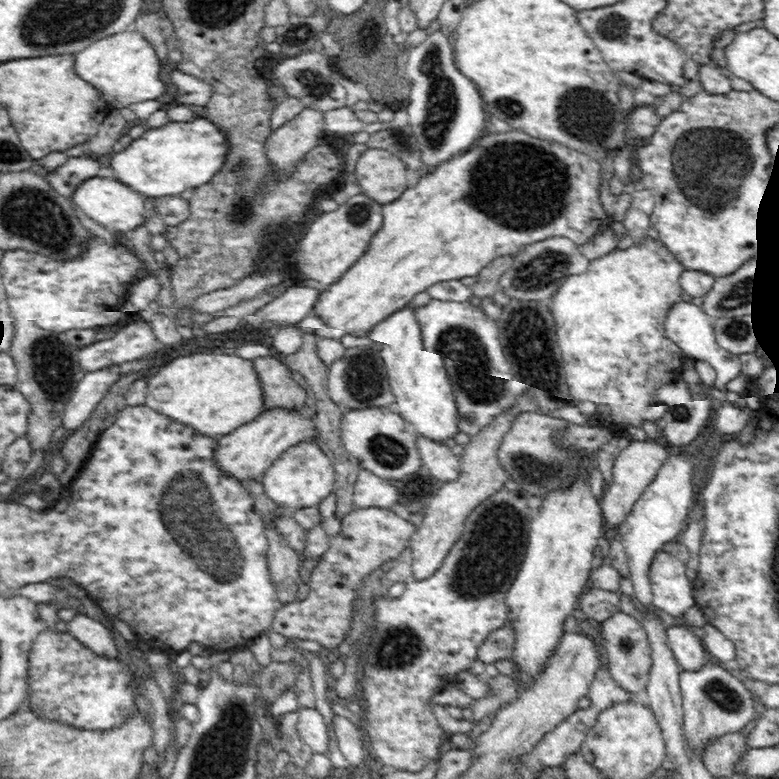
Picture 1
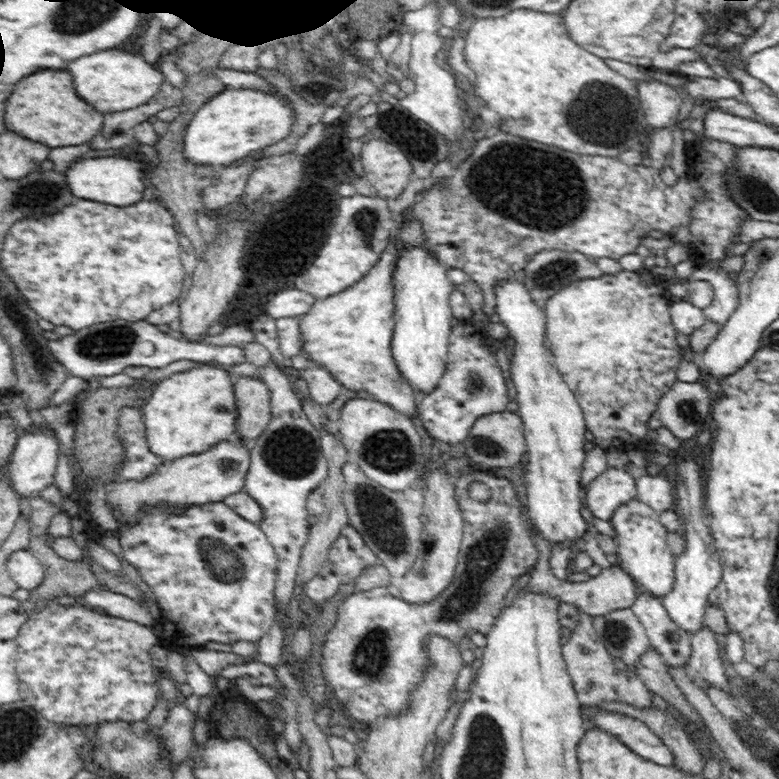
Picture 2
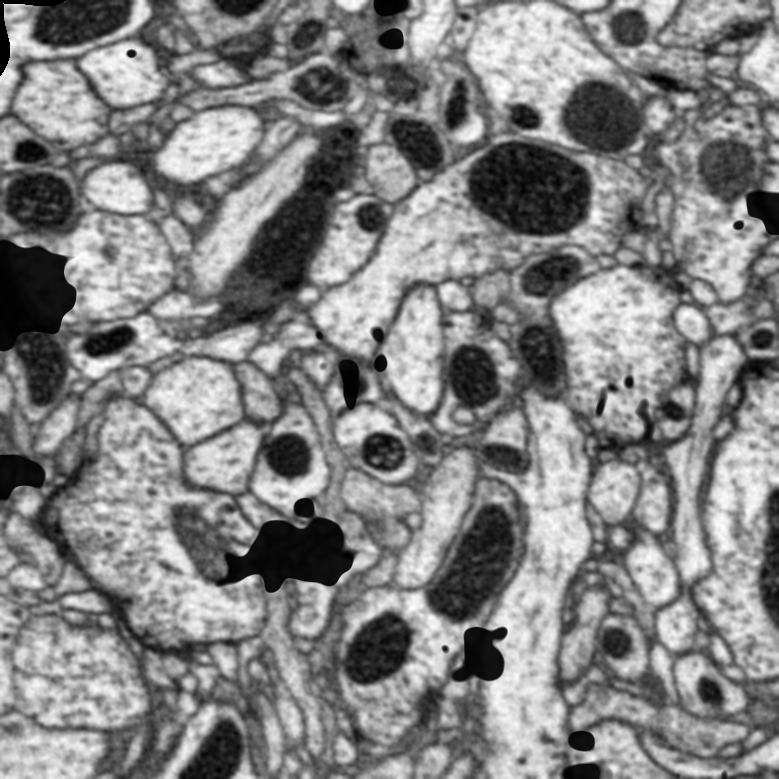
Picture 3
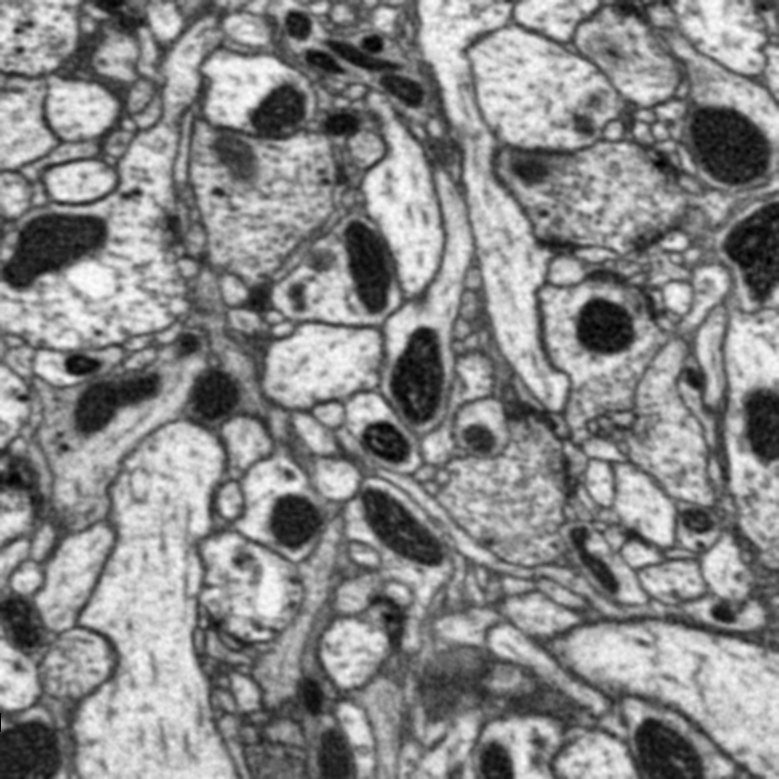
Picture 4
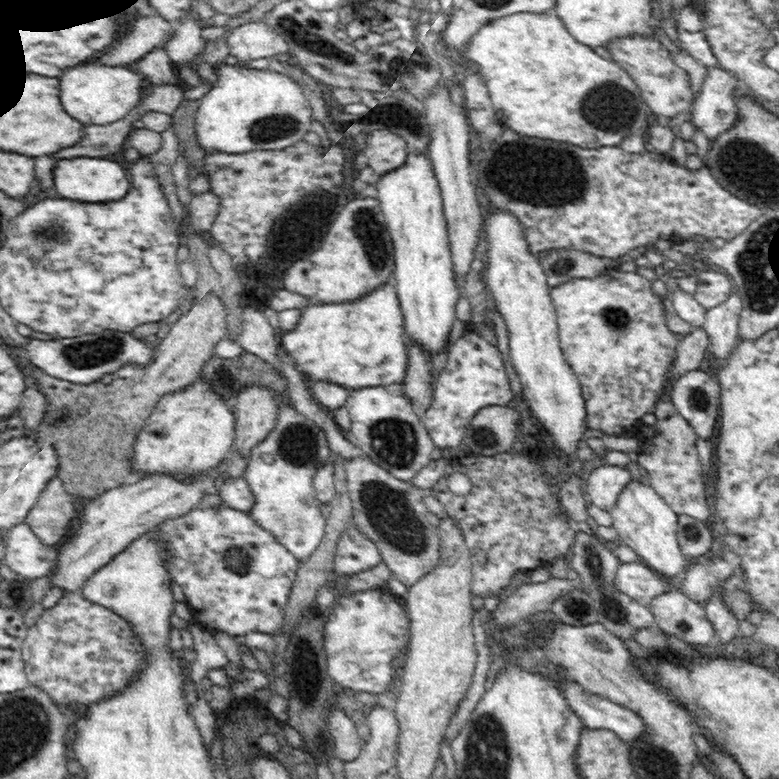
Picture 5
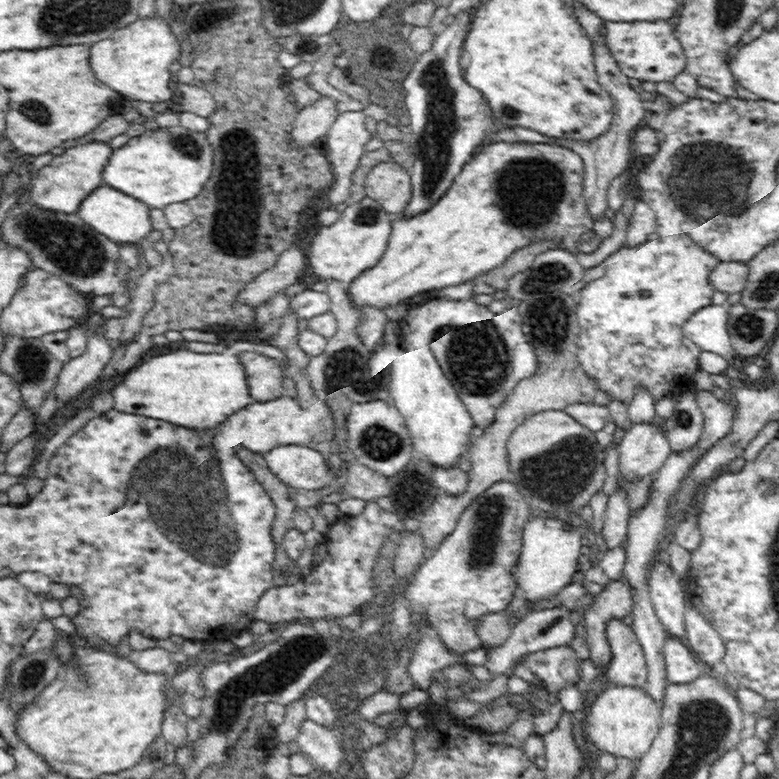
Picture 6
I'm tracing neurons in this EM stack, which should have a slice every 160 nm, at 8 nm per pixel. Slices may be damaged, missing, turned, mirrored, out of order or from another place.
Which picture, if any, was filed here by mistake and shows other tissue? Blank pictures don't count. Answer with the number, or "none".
none

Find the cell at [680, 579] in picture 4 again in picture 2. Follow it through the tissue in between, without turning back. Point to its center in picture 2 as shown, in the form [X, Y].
[614, 590]

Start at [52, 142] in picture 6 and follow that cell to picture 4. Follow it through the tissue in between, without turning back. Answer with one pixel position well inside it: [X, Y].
[4, 135]

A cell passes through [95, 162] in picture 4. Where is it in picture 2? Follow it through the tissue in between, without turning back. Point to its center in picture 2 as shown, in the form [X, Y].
[117, 181]

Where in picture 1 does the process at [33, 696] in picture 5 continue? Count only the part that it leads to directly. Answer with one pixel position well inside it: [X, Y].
[64, 761]

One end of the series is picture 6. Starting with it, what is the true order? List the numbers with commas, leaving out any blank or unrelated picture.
6, 1, 3, 2, 5, 4

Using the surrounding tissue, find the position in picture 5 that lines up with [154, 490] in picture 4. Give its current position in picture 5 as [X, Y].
[155, 474]

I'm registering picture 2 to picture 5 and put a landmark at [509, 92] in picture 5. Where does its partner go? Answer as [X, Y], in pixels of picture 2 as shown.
[504, 98]

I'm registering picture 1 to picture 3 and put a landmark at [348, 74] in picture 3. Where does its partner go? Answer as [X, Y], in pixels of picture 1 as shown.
[333, 74]

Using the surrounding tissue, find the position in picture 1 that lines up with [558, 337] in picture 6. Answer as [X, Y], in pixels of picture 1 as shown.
[537, 338]

